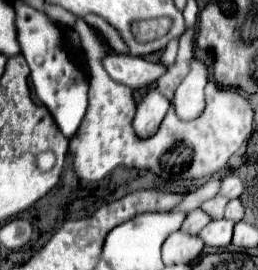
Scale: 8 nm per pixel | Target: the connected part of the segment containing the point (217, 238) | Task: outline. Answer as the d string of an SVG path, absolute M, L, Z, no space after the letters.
M217 219L217 221L211 221L207 227L203 227L199 231L199 237L205 241L207 247L215 247L215 249L223 249L231 243L233 239L233 227L235 227L235 221L229 221L229 219Z

